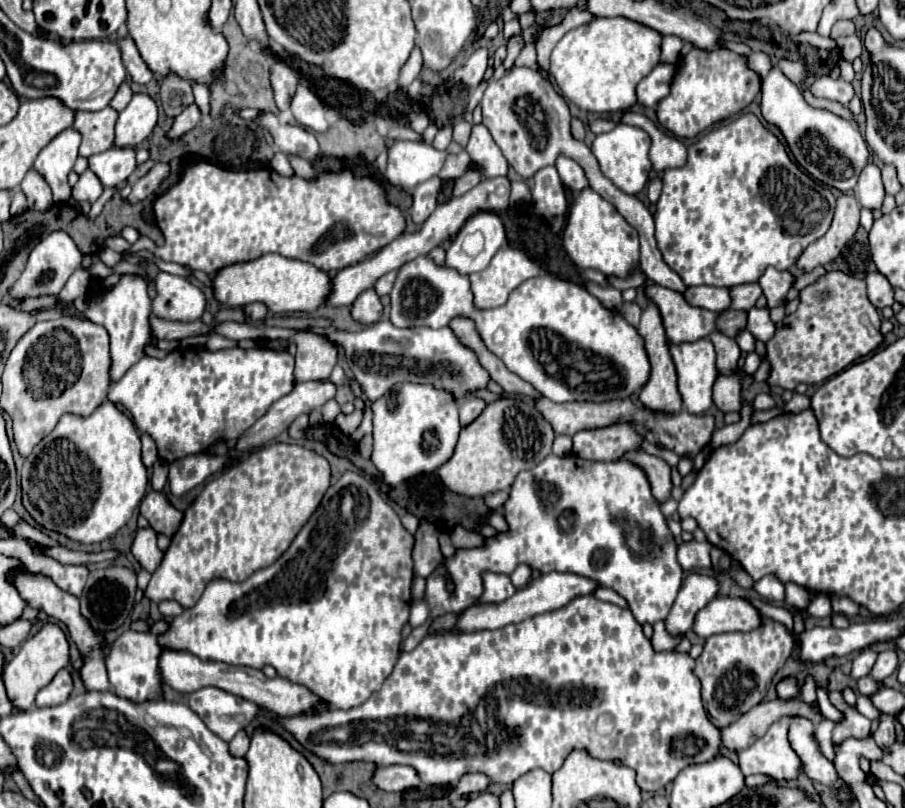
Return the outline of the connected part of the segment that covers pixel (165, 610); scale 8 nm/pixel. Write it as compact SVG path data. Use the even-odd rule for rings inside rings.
M163 600L163 602L159 604L159 610L161 610L161 614L163 614L165 618L175 618L177 614L183 612L183 606L181 606L179 602L173 602L173 600Z

